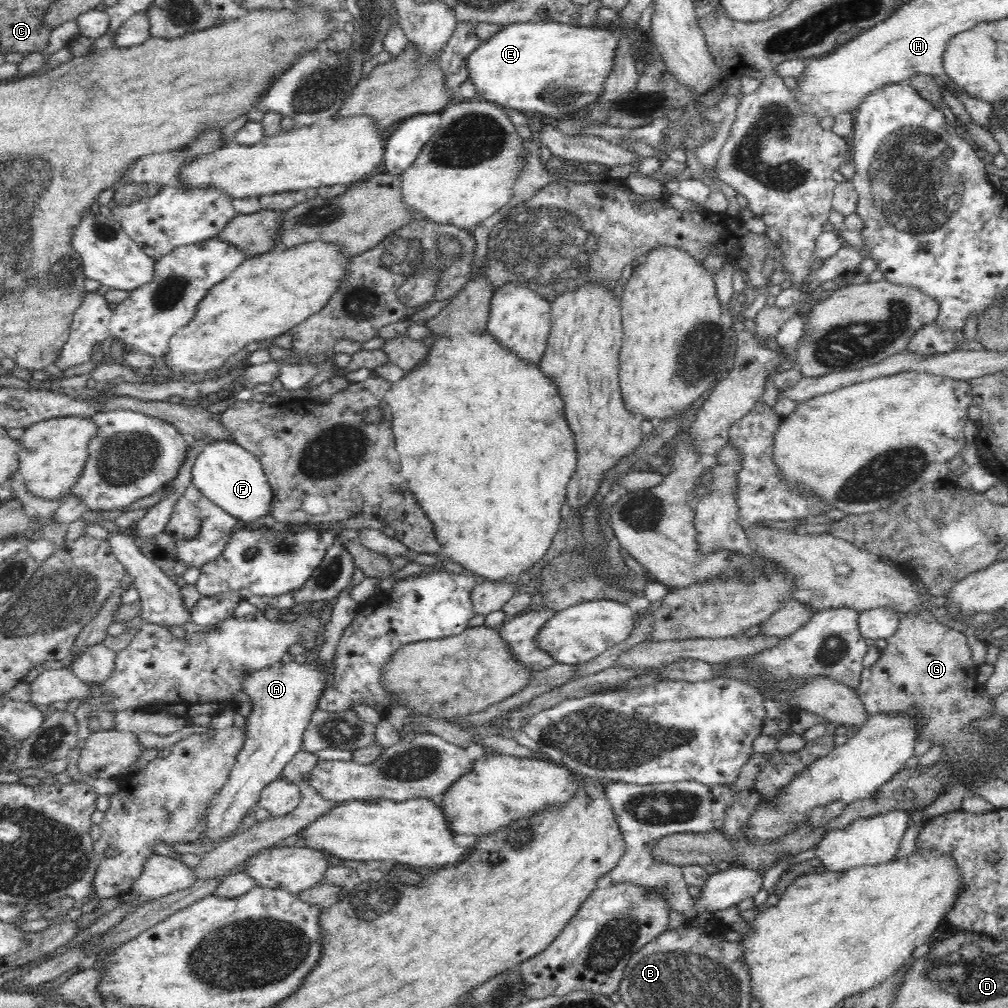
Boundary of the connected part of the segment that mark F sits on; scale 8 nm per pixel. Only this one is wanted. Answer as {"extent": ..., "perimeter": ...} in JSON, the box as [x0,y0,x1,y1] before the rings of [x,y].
{"extent":[191,439,273,525],"perimeter":[[[216,439],[202,447],[191,470],[193,485],[228,514],[257,525],[260,516],[269,514],[273,492],[261,462],[234,439]]]}

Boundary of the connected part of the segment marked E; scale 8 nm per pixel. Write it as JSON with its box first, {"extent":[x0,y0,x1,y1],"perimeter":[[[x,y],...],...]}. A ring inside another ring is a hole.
{"extent":[468,23,621,119],"perimeter":[[[514,23],[505,25],[468,56],[468,78],[475,86],[477,99],[496,103],[507,110],[518,110],[537,118],[563,119],[590,110],[600,100],[605,82],[614,66],[615,50],[621,31],[617,25],[607,28],[584,28],[574,24]]]}

